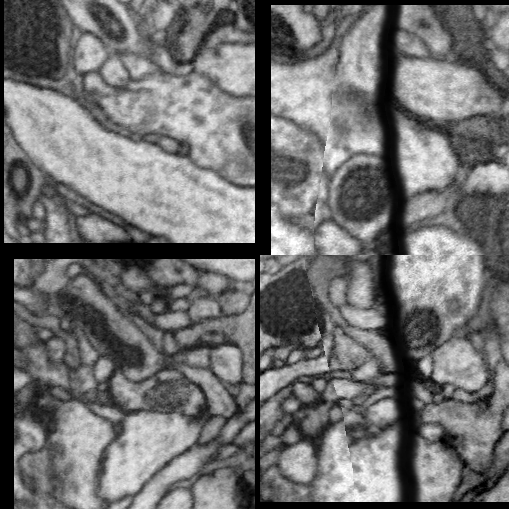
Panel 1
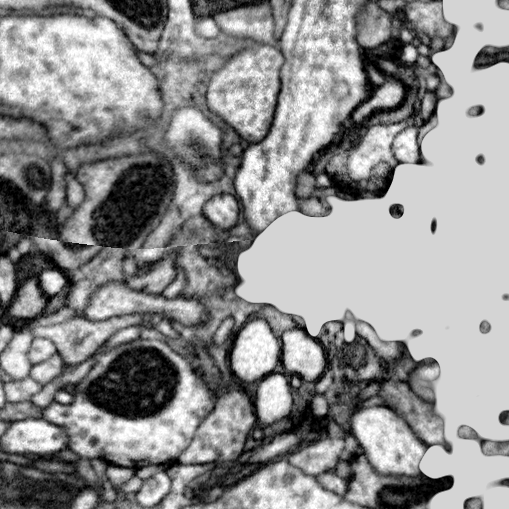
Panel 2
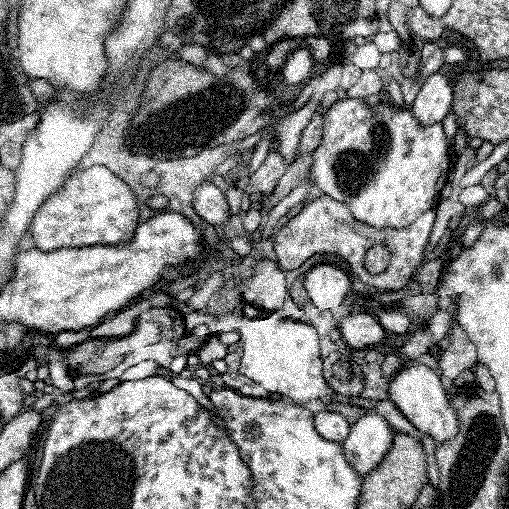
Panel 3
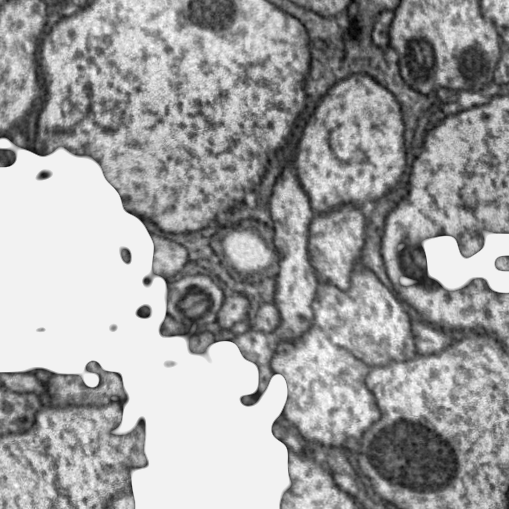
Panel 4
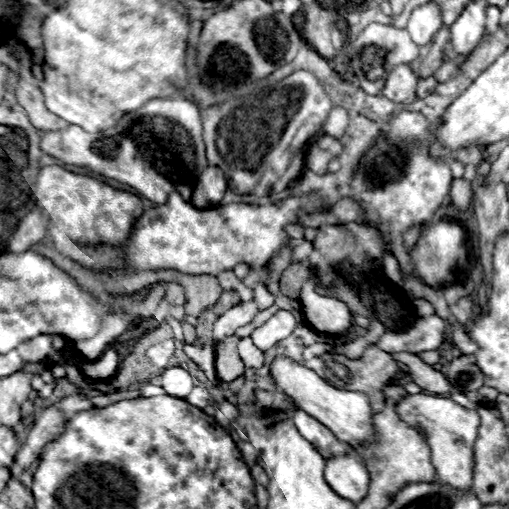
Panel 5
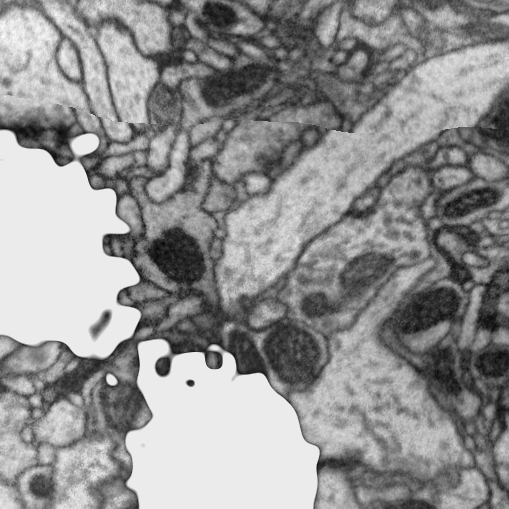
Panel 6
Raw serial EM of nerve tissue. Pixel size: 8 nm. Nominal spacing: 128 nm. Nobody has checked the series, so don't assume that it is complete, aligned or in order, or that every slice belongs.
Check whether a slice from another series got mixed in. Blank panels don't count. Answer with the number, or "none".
4

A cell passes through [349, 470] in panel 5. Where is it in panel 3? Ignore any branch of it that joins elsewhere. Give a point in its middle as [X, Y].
[372, 436]

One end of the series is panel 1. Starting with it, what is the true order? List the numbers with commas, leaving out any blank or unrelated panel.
1, 6, 5, 2, 3

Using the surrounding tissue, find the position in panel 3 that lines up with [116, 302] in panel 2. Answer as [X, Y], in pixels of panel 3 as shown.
[296, 146]

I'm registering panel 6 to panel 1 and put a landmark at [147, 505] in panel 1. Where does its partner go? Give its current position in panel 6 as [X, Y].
[76, 36]

